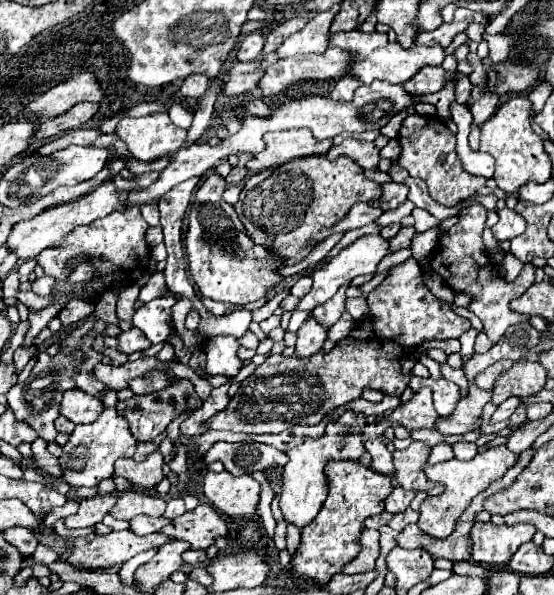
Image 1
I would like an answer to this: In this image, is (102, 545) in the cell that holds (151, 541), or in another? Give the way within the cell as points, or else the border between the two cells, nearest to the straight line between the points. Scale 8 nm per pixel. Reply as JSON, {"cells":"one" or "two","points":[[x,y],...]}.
{"cells":"one","points":[[125,542]]}

